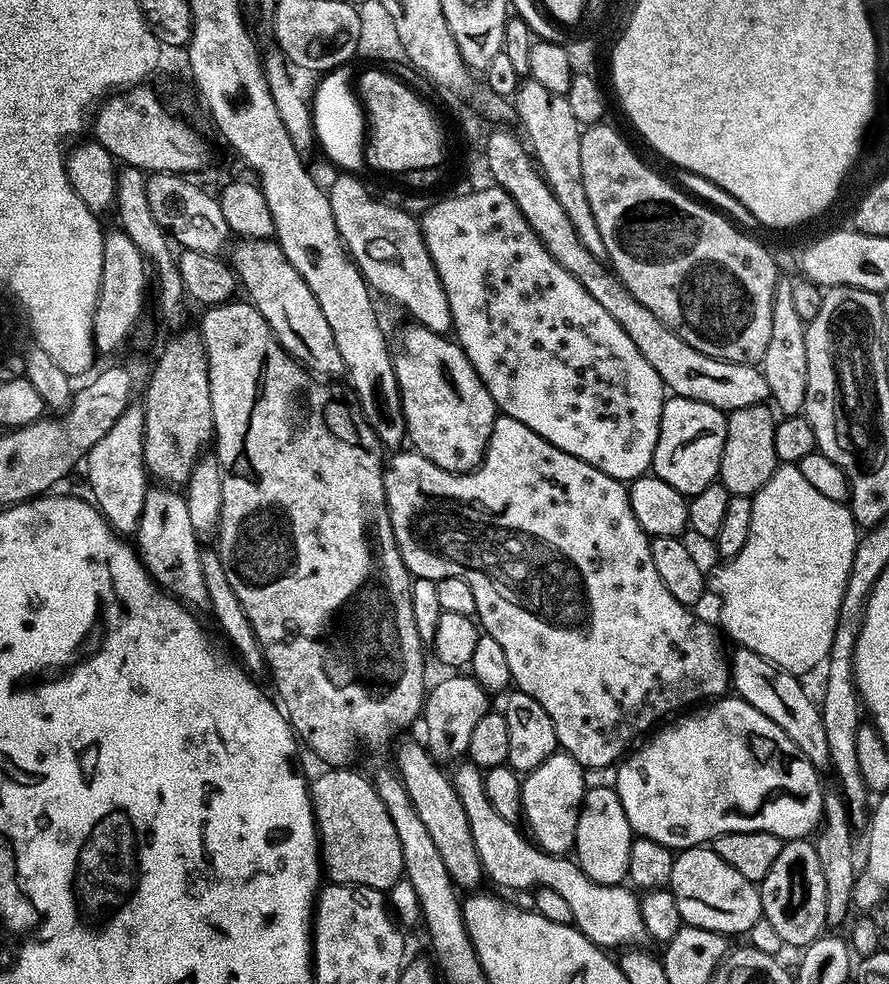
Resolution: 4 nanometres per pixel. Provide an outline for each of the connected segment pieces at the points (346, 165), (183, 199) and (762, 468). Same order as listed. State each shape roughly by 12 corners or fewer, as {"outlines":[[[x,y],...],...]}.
{"outlines":[[[350,68],[311,97],[319,147],[341,171],[366,166],[366,117]],[[174,172],[147,177],[150,211],[181,249],[230,244],[215,195]],[[767,403],[727,413],[718,482],[755,496],[774,474]]]}

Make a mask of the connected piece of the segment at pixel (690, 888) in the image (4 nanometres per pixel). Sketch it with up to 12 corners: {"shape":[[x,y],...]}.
{"shape":[[708,846],[673,859],[690,928],[748,934],[759,887]]}

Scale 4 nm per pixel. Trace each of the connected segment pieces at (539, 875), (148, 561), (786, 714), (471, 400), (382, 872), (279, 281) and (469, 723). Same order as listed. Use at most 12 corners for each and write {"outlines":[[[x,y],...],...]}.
{"outlines":[[[469,760],[451,775],[485,877],[549,888],[605,950],[640,946],[637,893],[599,884],[502,818]],[[149,487],[134,540],[189,610],[209,607],[202,544],[179,491]],[[749,648],[729,657],[733,691],[829,767],[819,707],[793,673]],[[455,339],[392,352],[407,443],[473,472],[498,415]],[[336,766],[310,784],[322,872],[390,890],[402,842],[375,783]],[[275,239],[230,267],[278,343],[320,378],[344,372],[330,322]],[[471,674],[427,689],[422,725],[437,761],[463,757],[490,693]]]}

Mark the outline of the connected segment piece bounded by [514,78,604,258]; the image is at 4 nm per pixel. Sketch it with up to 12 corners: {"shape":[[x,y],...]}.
{"shape":[[525,79],[514,93],[530,156],[574,234],[603,257],[582,186],[582,126]]}

